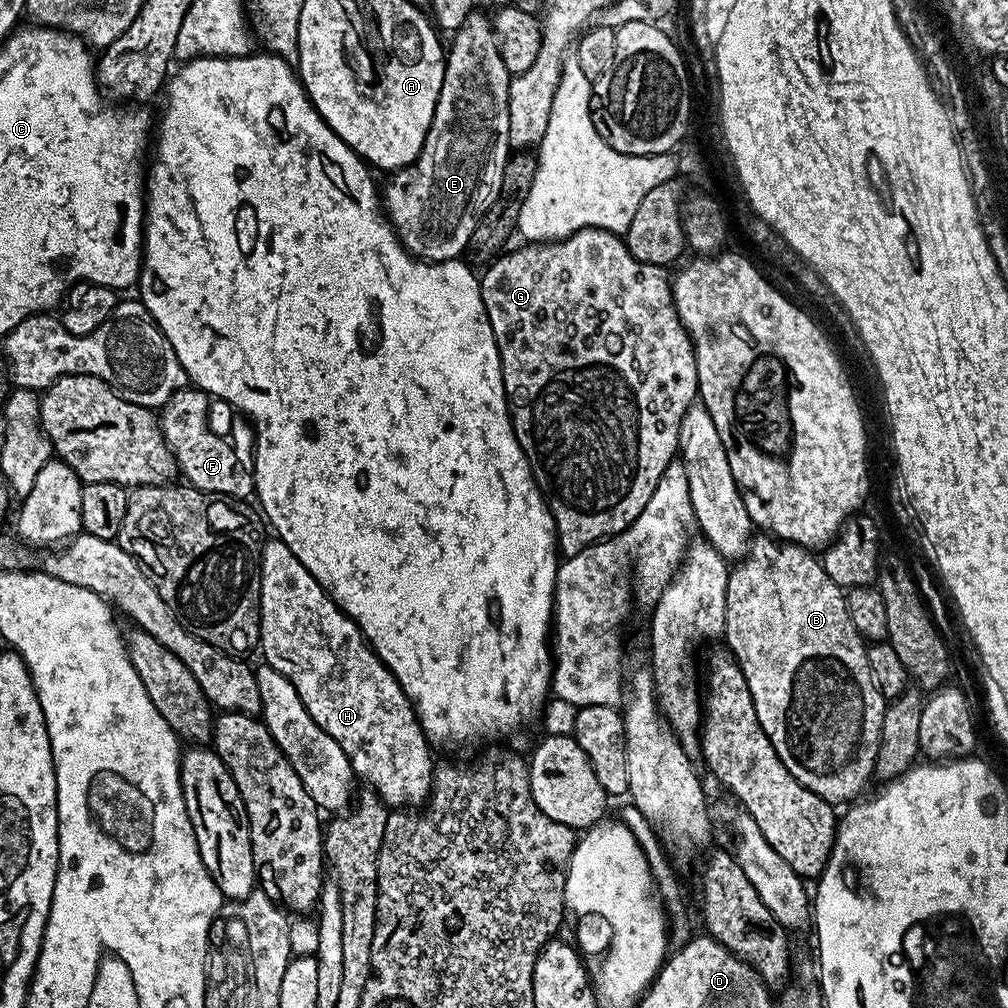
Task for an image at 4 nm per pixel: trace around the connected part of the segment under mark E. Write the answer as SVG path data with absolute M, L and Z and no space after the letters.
M474 10L466 18L466 22L462 22L462 26L457 28L454 35L451 37L452 48L447 49L446 59L444 62L444 81L442 82L442 90L438 96L438 106L434 108L434 118L432 119L432 128L429 130L426 136L426 142L422 150L420 151L420 157L416 159L415 165L412 167L401 168L398 175L395 178L389 179L382 188L382 208L385 213L390 211L390 192L394 192L394 186L400 186L400 190L404 190L404 186L412 186L412 184L420 184L426 176L430 176L430 186L428 186L428 192L426 192L426 200L424 200L424 210L420 214L420 232L416 234L416 244L410 244L410 238L412 238L412 214L406 214L406 220L404 220L404 226L398 224L394 214L386 214L388 221L392 223L392 229L395 230L397 238L400 240L401 246L404 247L410 256L416 257L418 260L426 260L429 262L439 262L442 260L442 242L448 242L448 240L458 240L462 242L462 247L467 249L469 247L466 243L466 238L472 238L474 230L478 226L478 222L486 214L486 210L490 210L490 206L496 201L496 196L502 190L502 174L506 170L506 162L510 158L510 149L508 143L510 142L510 82L512 76L508 71L506 62L502 58L500 53L500 45L498 43L498 37L494 31L494 24L491 19L488 20L480 13L480 10Z

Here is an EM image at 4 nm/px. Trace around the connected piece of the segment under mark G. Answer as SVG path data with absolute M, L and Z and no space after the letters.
M583 228L581 232L568 237L568 239L563 242L532 242L524 247L528 248L516 248L513 252L508 250L495 257L495 259L485 267L489 268L486 269L485 272L482 272L480 276L480 289L482 290L482 302L486 306L486 314L490 318L490 326L494 330L494 338L498 346L504 389L508 395L508 410L512 414L512 429L518 438L518 442L522 446L522 450L526 454L528 464L532 468L532 477L535 478L536 484L540 487L540 492L543 494L544 501L547 502L550 514L556 523L556 542L559 551L563 553L565 557L569 557L578 554L582 550L586 550L591 544L598 543L599 540L607 540L610 536L617 536L618 533L626 531L634 522L634 518L638 518L638 514L642 514L642 510L646 506L646 502L650 502L650 494L654 494L654 490L658 486L658 482L662 478L666 466L677 459L680 446L680 423L686 414L686 410L692 407L698 396L696 390L698 386L698 370L696 369L692 340L688 336L688 331L684 328L684 323L680 321L680 315L678 314L676 303L672 297L672 280L670 276L664 273L667 271L659 264L638 262L634 256L630 254L627 243L625 243L617 233L607 232L601 228Z

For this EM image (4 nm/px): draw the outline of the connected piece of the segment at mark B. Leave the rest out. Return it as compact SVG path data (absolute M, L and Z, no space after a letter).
M768 534L753 535L747 552L728 574L726 618L722 640L723 643L728 643L725 644L727 651L736 657L741 670L744 671L746 686L750 686L750 698L754 698L754 710L758 714L758 722L762 722L762 730L766 730L766 738L770 738L774 750L778 750L778 758L782 758L782 766L786 766L786 770L790 770L790 774L794 774L794 778L798 778L798 782L802 782L806 790L818 794L833 806L840 806L843 800L855 801L861 795L859 792L867 786L868 779L870 781L873 779L878 746L882 738L882 718L886 701L870 674L866 641L858 634L854 622L850 622L850 610L846 610L845 589L836 585L834 578L826 574L823 563L812 556L815 555L800 544L790 544L787 540L778 540Z

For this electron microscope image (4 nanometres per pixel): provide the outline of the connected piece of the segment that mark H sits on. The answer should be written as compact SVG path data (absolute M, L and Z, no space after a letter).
M279 538L265 539L260 549L260 643L258 648L259 651L264 651L263 663L278 670L278 674L286 674L286 678L294 682L294 690L298 690L298 698L302 698L302 706L306 706L310 718L314 718L314 722L318 722L318 726L322 726L322 730L326 730L326 734L330 734L330 738L334 738L334 742L342 746L346 758L352 764L353 773L359 779L361 776L368 783L365 785L375 792L389 809L400 810L405 806L420 806L427 801L432 794L434 763L432 764L431 750L433 749L430 747L428 737L424 735L419 718L416 717L416 709L412 707L412 701L408 699L408 695L402 690L402 686L394 678L391 670L377 658L375 650L368 645L358 625L333 602L327 590L316 581L314 574L310 574L310 570L306 570L306 566L302 566L302 562L294 558L290 546L286 546L286 542L282 542Z

